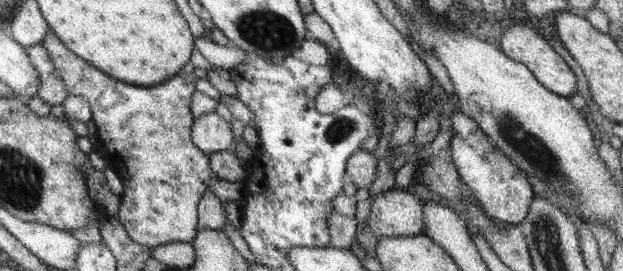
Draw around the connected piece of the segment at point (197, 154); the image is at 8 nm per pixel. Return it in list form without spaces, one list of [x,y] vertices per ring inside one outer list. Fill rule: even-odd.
[[[49,32],[40,44],[47,51],[57,74],[61,77],[67,95],[83,97],[90,104],[92,120],[97,125],[96,138],[103,141],[105,149],[111,155],[109,165],[112,165],[123,180],[124,191],[117,218],[123,224],[128,236],[135,243],[151,249],[159,245],[193,241],[199,232],[199,203],[213,185],[214,177],[237,186],[249,178],[249,172],[245,172],[232,149],[206,154],[193,143],[192,126],[195,118],[190,109],[196,91],[193,77],[176,76],[153,87],[133,87],[101,73],[99,69],[91,67],[89,63],[73,55],[52,32]]]

